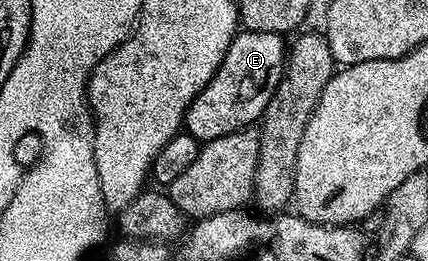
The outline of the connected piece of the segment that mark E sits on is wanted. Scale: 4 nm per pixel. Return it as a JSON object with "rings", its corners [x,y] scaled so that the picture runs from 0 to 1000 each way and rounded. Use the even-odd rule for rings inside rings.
{"rings":[[[558,119],[549,126],[505,287],[458,364],[439,410],[430,467],[432,506],[449,513],[465,548],[514,533],[526,510],[554,510],[600,467],[626,410],[659,280],[668,264],[673,157],[657,126],[626,119]]]}

